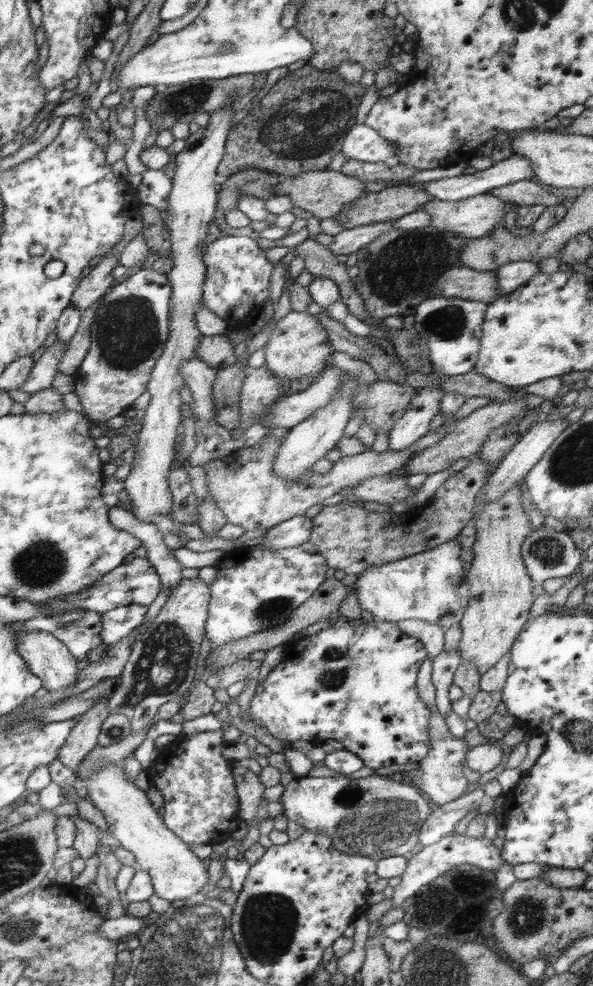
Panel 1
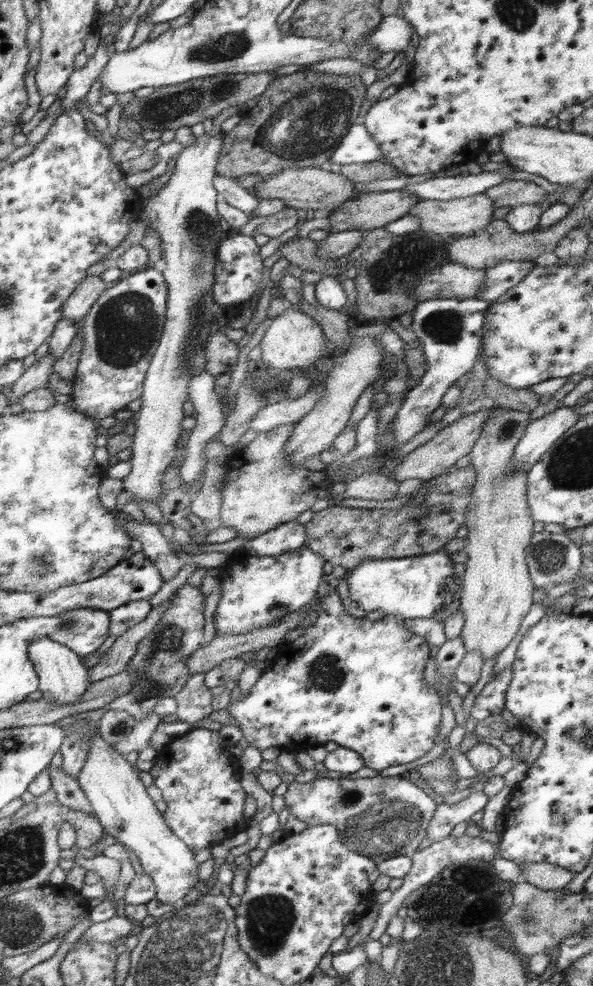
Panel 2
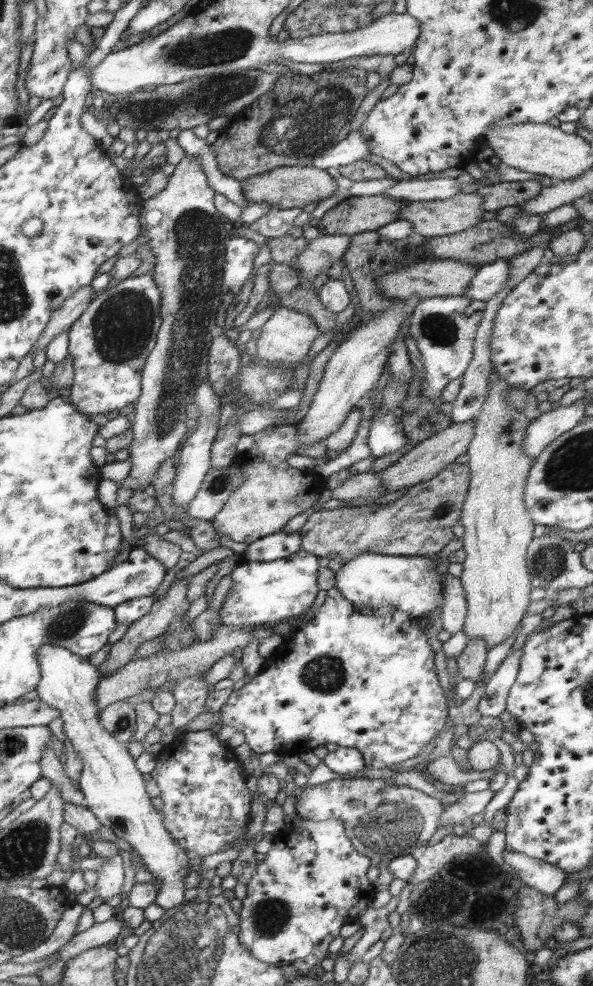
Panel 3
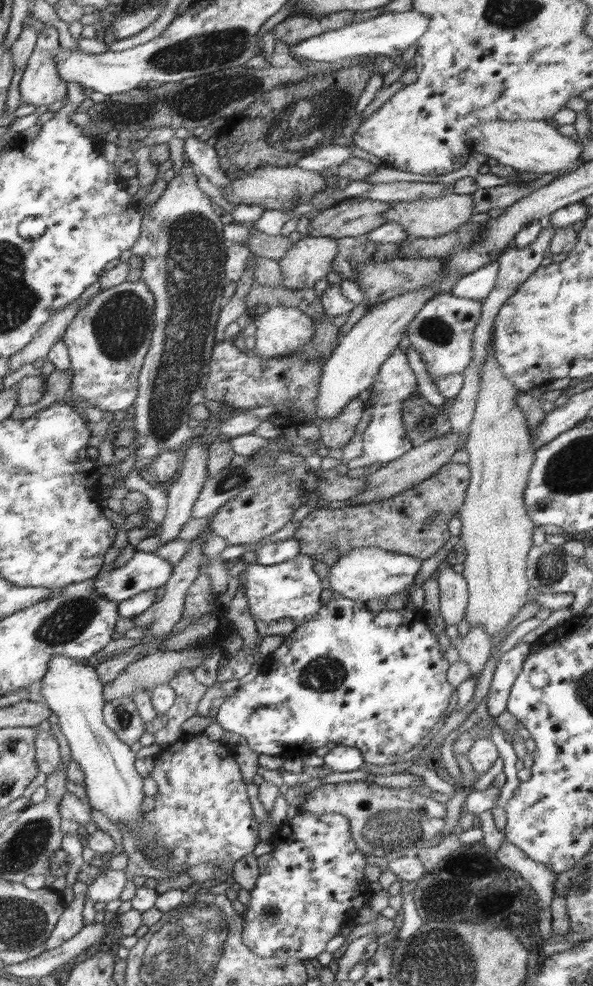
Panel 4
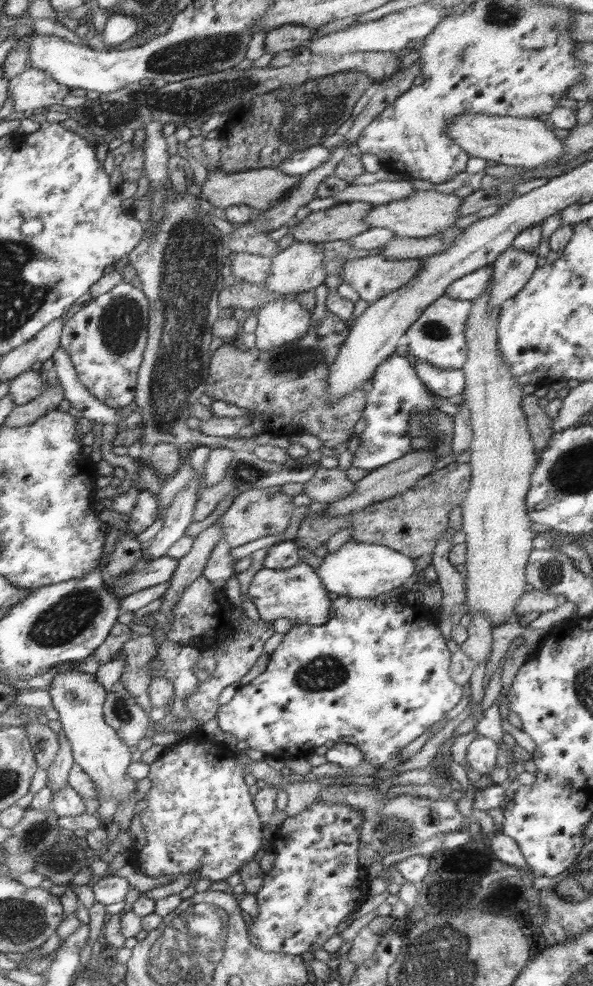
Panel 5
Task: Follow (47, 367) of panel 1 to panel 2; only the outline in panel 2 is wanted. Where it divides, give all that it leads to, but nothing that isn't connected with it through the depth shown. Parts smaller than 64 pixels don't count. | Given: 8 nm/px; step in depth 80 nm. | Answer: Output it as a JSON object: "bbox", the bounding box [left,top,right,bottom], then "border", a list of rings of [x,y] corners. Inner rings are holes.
{"bbox":[6,354,56,408],"border":[[[48,354],[25,370],[22,377],[10,386],[12,388],[11,393],[6,396],[9,401],[9,408],[12,403],[18,403],[28,392],[49,386],[48,377],[53,373],[55,361],[56,358],[52,354]]]}

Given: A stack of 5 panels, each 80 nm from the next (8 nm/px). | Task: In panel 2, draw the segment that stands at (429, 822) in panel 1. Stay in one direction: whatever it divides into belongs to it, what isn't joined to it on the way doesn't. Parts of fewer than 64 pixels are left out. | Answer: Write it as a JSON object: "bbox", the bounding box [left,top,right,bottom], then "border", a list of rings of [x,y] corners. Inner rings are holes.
{"bbox":[428,791,488,843],"border":[[[473,791],[467,798],[454,805],[440,801],[434,816],[428,824],[428,840],[432,843],[450,836],[452,829],[462,822],[469,822],[477,812],[487,806],[488,796],[484,792]]]}

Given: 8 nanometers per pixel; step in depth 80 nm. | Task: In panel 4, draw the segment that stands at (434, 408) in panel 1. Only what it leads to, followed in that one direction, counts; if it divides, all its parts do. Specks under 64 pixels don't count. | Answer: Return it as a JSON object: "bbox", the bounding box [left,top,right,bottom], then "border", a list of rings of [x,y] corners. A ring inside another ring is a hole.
{"bbox":[407,293,482,377],"border":[[[439,293],[422,306],[418,316],[409,323],[407,333],[413,346],[426,364],[430,377],[446,377],[463,373],[473,358],[473,333],[479,324],[482,301],[463,299],[452,293]]]}

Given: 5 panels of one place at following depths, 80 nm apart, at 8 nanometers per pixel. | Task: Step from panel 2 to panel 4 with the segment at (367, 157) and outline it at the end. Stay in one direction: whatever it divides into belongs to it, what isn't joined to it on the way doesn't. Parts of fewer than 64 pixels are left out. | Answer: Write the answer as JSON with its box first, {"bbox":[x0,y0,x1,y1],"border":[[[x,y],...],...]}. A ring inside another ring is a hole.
{"bbox":[295,144,352,172],"border":[[[332,144],[317,148],[310,154],[303,156],[295,165],[298,168],[314,172],[324,172],[325,170],[335,170],[341,164],[351,158],[352,151],[346,145]]]}

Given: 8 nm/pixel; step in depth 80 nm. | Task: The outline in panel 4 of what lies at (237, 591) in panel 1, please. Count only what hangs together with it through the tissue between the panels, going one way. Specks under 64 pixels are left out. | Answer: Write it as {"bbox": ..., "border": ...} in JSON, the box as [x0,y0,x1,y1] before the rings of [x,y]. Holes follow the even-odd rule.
{"bbox":[239,553,324,625],"border":[[[302,553],[280,564],[248,563],[239,578],[243,580],[244,594],[253,620],[262,620],[271,625],[282,618],[292,618],[296,625],[312,620],[318,609],[324,605],[320,602],[324,587],[313,567],[314,563],[315,559]]]}

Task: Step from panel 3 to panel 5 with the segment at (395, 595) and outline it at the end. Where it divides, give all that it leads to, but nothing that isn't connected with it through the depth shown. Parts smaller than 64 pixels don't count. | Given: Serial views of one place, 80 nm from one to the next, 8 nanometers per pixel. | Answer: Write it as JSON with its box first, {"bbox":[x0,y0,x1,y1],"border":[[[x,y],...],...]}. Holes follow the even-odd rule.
{"bbox":[314,540,416,599],"border":[[[349,540],[334,553],[327,553],[323,563],[314,568],[328,593],[336,593],[352,599],[374,599],[381,594],[399,588],[416,570],[414,559],[380,544],[364,544]]]}

